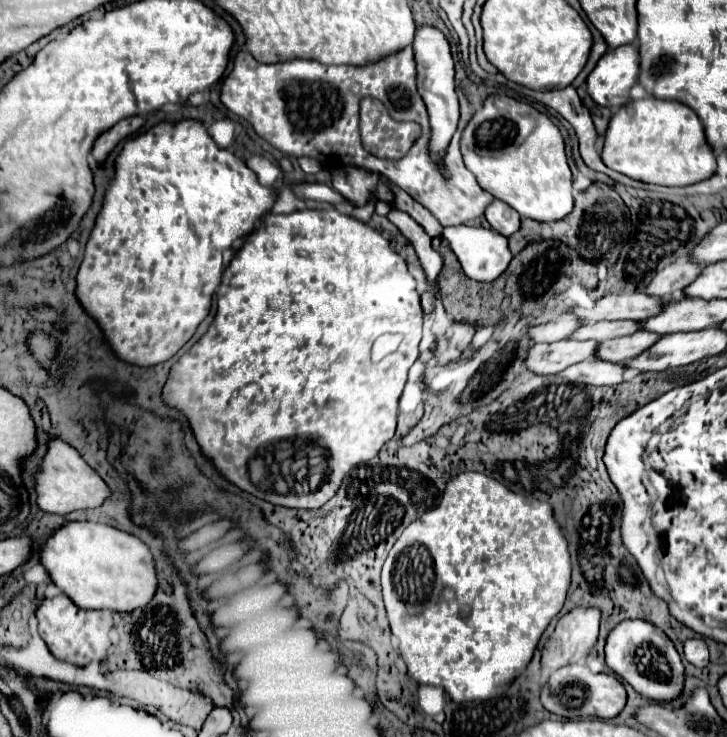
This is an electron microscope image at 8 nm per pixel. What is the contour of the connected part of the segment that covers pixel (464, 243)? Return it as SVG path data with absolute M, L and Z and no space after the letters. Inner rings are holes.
M452 226L444 228L442 236L448 240L452 252L456 254L464 274L478 282L492 282L496 280L510 264L512 254L508 250L508 238L502 234L496 234L492 228L474 228L474 226Z

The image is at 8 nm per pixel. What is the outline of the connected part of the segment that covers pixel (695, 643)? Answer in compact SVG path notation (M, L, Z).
M690 638L684 642L684 654L686 660L692 662L698 668L708 666L708 646L702 638Z

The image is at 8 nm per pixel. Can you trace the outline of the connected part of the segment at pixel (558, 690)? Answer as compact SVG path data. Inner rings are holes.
M578 666L578 668L560 668L556 670L548 684L542 688L540 700L544 708L552 714L558 714L562 718L586 718L586 716L596 716L596 718L614 718L622 712L626 704L626 690L622 682L616 676L610 674L594 674L588 670L588 666Z

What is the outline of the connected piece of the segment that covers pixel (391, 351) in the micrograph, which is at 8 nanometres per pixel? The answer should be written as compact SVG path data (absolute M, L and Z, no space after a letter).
M334 208L298 210L278 216L270 214L266 216L262 228L250 234L248 242L224 270L222 284L218 290L218 312L214 316L214 322L210 324L208 332L170 368L168 380L162 388L162 400L168 406L178 408L186 416L202 456L206 456L218 470L218 474L224 476L228 482L270 504L304 510L320 508L336 494L342 478L348 474L352 466L374 458L380 452L380 448L394 436L398 400L404 390L408 370L418 358L422 322L424 312L420 306L420 296L416 292L416 280L408 274L406 262L396 252L392 252L390 242L382 238L382 234L372 230L368 224L340 214Z

